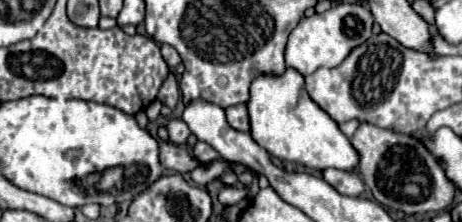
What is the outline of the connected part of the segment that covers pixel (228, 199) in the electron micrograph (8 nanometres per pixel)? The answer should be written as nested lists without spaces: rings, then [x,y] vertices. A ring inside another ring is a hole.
[[[225,187],[225,189],[221,189],[219,191],[219,201],[221,203],[237,203],[239,199],[243,199],[248,193],[246,187],[241,187],[241,189],[237,189],[237,187]]]

